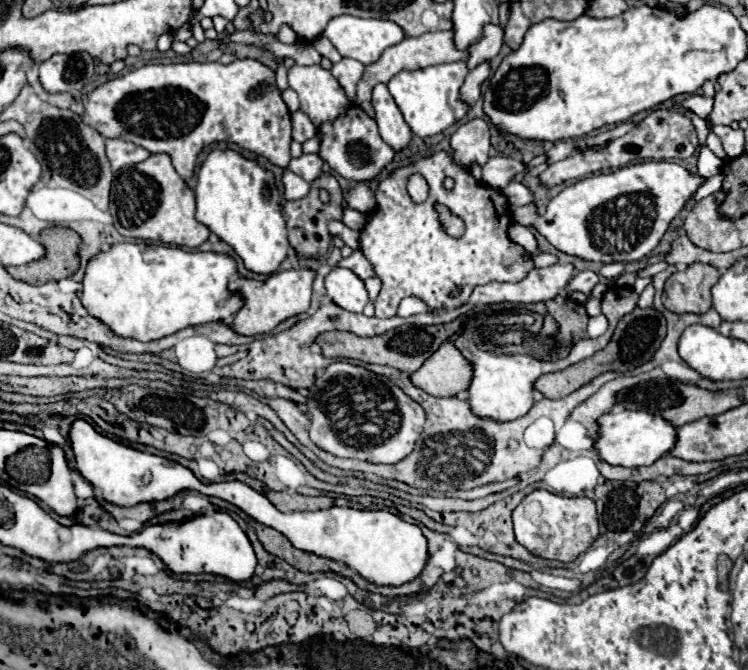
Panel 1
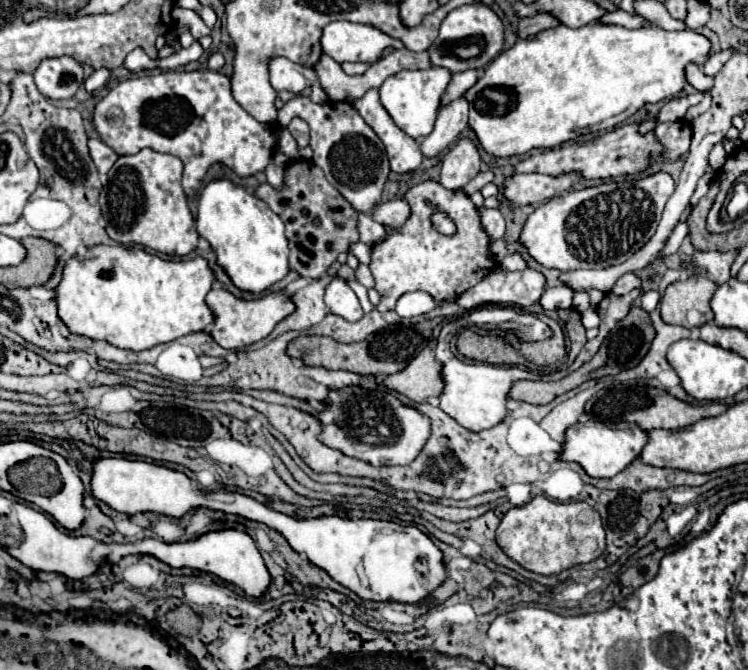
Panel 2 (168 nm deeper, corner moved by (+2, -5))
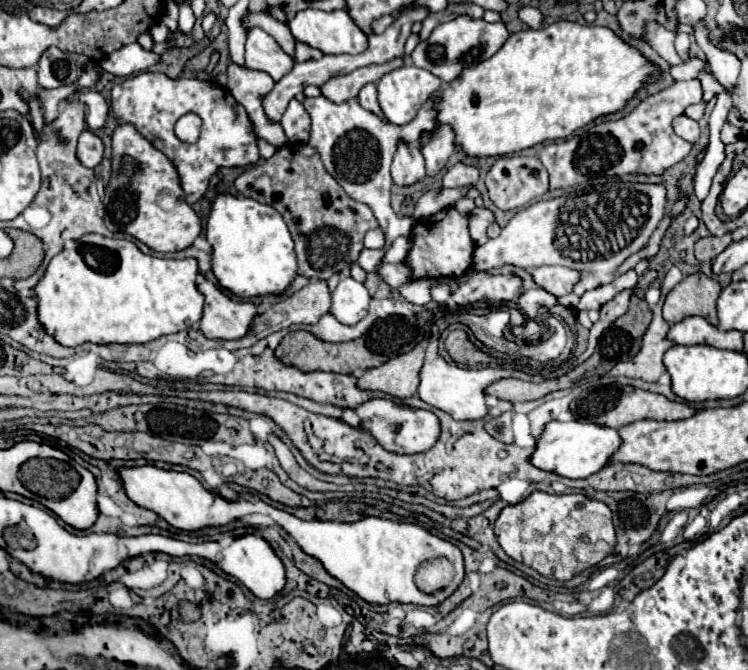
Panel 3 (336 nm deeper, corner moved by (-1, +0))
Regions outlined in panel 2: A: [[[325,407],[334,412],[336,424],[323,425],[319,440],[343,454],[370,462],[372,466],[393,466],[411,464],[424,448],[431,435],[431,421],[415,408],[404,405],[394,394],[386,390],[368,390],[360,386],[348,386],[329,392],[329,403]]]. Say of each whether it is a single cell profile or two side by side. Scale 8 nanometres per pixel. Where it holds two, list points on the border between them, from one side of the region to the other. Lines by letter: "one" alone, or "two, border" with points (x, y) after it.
A: one

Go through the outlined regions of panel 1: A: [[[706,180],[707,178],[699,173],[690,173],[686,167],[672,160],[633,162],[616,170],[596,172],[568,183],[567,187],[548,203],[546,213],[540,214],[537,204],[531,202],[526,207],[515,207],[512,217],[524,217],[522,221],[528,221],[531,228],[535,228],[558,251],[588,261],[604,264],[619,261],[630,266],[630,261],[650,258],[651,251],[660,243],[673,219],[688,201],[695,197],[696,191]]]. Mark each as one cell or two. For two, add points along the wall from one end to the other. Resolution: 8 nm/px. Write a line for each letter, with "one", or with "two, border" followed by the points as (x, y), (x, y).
A: one

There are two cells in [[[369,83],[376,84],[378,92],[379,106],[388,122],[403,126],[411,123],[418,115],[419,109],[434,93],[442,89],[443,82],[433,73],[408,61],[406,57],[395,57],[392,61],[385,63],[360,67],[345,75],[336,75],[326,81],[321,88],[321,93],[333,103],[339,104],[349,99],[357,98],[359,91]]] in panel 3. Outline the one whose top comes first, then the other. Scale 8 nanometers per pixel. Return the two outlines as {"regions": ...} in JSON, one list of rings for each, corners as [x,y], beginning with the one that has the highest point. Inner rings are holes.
{"regions":[[[[395,57],[385,63],[360,67],[345,75],[336,75],[326,81],[321,88],[321,93],[333,103],[339,104],[349,99],[357,98],[359,91],[369,83],[378,82],[383,75],[399,69],[406,64],[406,57]]],[[[408,61],[406,64],[387,73],[376,82],[379,106],[388,122],[395,125],[403,126],[411,123],[415,116],[418,115],[419,109],[428,99],[432,98],[434,93],[442,89],[443,82],[439,77],[433,76],[433,73]]]]}

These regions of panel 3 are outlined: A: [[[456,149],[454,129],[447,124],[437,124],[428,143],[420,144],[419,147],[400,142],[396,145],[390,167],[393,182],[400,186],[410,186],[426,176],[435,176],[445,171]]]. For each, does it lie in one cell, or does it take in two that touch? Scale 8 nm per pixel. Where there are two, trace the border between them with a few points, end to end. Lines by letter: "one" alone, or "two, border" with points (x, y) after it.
A: two, border (419, 147), (424, 159), (426, 175)

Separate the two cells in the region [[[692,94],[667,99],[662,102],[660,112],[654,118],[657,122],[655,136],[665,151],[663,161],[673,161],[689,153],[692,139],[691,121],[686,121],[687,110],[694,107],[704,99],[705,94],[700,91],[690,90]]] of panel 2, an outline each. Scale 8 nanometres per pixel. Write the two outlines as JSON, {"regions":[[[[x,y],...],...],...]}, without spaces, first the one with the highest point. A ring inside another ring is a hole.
{"regions":[[[[690,90],[690,92],[692,94],[688,94],[688,96],[684,96],[686,93],[682,93],[662,102],[660,112],[654,118],[657,124],[685,119],[687,110],[696,106],[705,97],[703,92],[695,90]]],[[[677,120],[657,124],[655,136],[665,151],[663,161],[673,161],[689,153],[692,139],[691,121]]]]}

